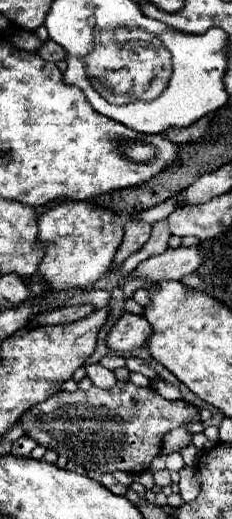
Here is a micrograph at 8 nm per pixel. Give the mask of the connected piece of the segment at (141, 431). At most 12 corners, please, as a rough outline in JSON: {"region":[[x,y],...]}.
{"region":[[153,387],[61,391],[19,425],[85,471],[139,475],[199,411]]}

